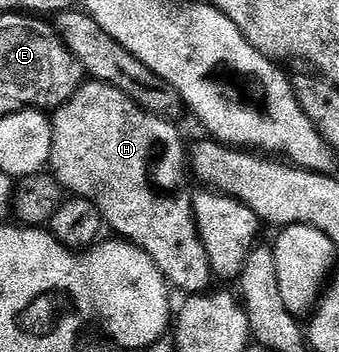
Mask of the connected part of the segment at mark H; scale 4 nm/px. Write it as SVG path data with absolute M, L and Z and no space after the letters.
M93 79L79 87L66 104L53 110L52 124L54 130L48 169L61 183L63 190L75 197L94 201L105 224L109 228L111 225L121 240L130 241L145 251L177 292L179 289L182 295L193 295L209 290L210 281L215 280L215 275L194 222L194 198L192 189L189 189L188 145L182 142L182 133L174 126L177 124L144 111L128 99L124 91L116 91L116 87Z

